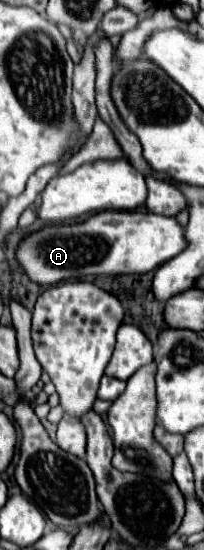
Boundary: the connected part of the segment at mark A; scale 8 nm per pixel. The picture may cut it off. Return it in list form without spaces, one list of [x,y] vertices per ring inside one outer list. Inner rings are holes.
[[[99,212],[83,224],[45,226],[29,234],[17,250],[17,260],[31,280],[55,284],[91,274],[145,274],[187,248],[185,228],[175,216],[153,212]]]

